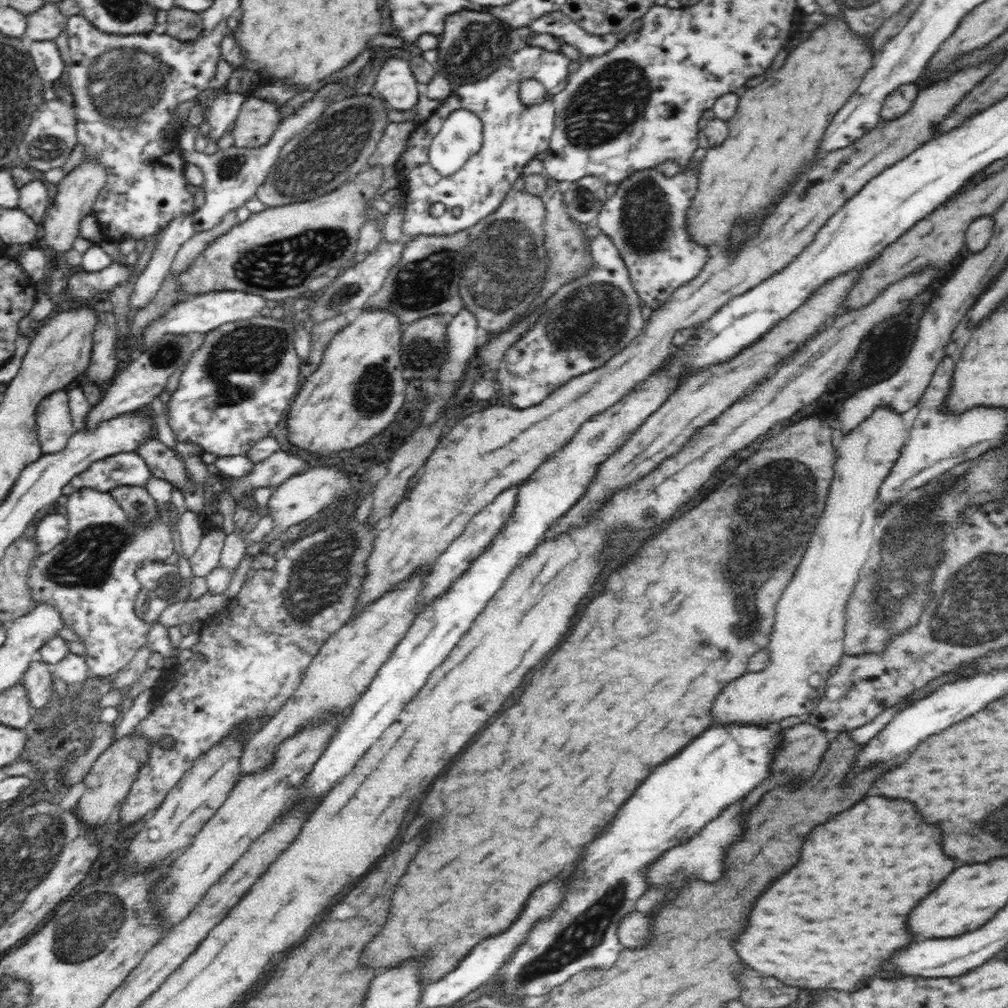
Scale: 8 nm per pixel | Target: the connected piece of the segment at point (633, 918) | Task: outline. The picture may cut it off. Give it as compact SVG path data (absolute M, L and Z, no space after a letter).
M637 911L624 916L617 930L620 944L625 949L647 946L651 940L650 926L652 923L654 922L648 915L644 916Z

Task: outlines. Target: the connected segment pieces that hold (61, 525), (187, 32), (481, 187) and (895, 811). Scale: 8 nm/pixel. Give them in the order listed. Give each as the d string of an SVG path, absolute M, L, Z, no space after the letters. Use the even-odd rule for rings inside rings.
M48 513L35 526L35 542L39 554L46 554L67 538L67 518L60 513Z
M172 7L167 14L166 34L178 40L198 38L203 29L200 12L192 12L182 7Z
M524 47L521 49L517 49L516 52L509 57L509 60L506 62L505 66L502 66L499 70L496 70L494 74L487 76L484 80L480 80L476 83L463 83L456 90L451 92L450 96L447 96L445 99L441 101L438 108L434 110L434 112L423 122L417 125L416 130L408 136L408 142L406 142L406 148L400 156L398 156L398 160L396 160L394 164L396 176L398 176L399 180L397 183L398 189L400 189L400 200L398 203L403 204L404 212L403 218L401 222L401 232L403 235L408 235L408 238L419 237L422 235L434 235L434 236L446 236L461 232L468 232L473 224L478 224L480 221L484 220L485 217L490 216L493 212L496 212L498 208L501 206L501 202L504 201L504 197L513 190L513 184L516 182L516 179L522 174L522 170L530 160L534 160L540 154L544 154L545 151L548 150L549 142L553 133L553 128L530 128L530 110L532 110L532 104L524 104L522 99L520 98L520 83L523 80L534 79L538 80L540 84L544 85L546 88L546 98L542 100L540 103L547 103L547 100L553 102L552 94L558 94L561 90L564 90L565 85L567 84L567 80L569 78L569 67L571 65L572 60L567 58L564 54L558 51L548 51L541 47ZM456 109L466 109L470 112L473 112L481 121L482 121L482 146L480 146L480 150L473 154L466 160L466 162L462 165L460 170L456 170L454 174L450 174L450 176L444 176L440 174L428 161L427 154L429 149L431 148L434 140L438 138L438 134L441 131L441 127L443 126L443 121L448 118L448 115L451 114L452 111Z
M872 796L862 800L860 804L852 806L848 812L842 812L840 816L834 816L832 820L828 820L828 824L816 826L812 830L812 836L808 836L808 844L804 844L804 852L796 864L796 868L788 870L784 876L780 876L780 880L776 880L776 884L772 884L772 888L768 888L768 892L764 892L764 896L760 896L760 900L756 902L756 908L752 908L752 916L748 920L748 932L744 930L744 936L740 936L740 940L736 940L736 948L740 946L740 958L744 960L744 964L748 964L752 970L760 972L762 976L774 976L780 982L784 982L786 986L798 986L798 989L808 989L813 993L822 991L822 988L830 988L833 991L852 991L856 982L882 972L882 966L888 964L888 958L908 946L912 942L912 936L906 930L906 918L908 914L920 904L922 898L926 898L930 892L934 892L942 880L952 872L954 868L954 860L948 858L942 852L942 836L938 826L930 826L924 824L920 814L914 810L914 806L906 800L890 800L890 798L882 798L882 796ZM758 920L764 920L764 928L758 928Z

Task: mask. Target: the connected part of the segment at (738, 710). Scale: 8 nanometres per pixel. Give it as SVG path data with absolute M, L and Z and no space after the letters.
M878 406L872 414L852 432L845 434L840 442L840 458L834 464L834 477L829 488L824 510L818 516L813 536L806 546L806 552L800 560L796 572L786 585L786 590L776 604L775 623L768 643L770 662L760 672L744 673L740 678L730 682L716 698L712 712L716 712L714 724L765 724L777 726L789 716L810 714L819 707L820 699L826 693L830 670L838 665L845 655L843 640L845 638L845 619L847 603L854 594L855 587L863 576L869 556L876 545L877 498L880 485L890 472L904 446L905 427L902 416L895 413L890 406Z

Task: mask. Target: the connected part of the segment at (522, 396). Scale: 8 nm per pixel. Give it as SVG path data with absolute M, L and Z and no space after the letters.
M601 233L589 241L593 264L582 276L561 286L540 308L538 320L526 328L526 332L512 342L504 352L501 364L496 368L496 381L500 391L515 409L530 408L548 399L556 389L566 384L572 377L605 365L616 353L626 348L635 336L640 336L645 325L642 318L641 299L632 286L626 263L619 249L608 236Z

